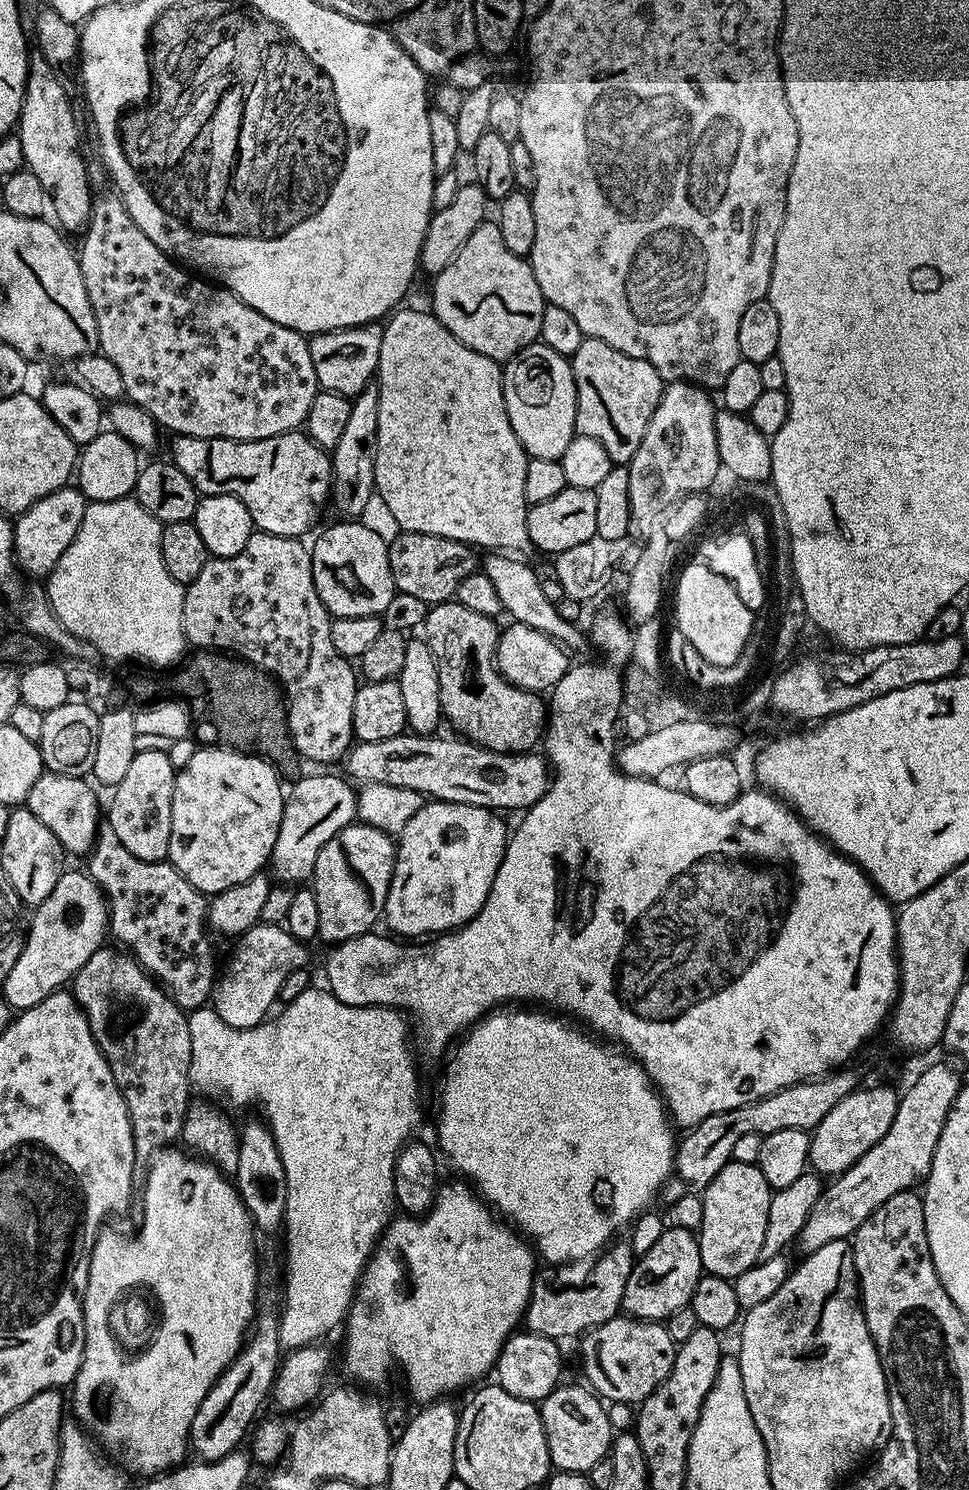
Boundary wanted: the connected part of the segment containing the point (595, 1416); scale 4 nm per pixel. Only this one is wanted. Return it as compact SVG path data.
M561 1383L546 1399L539 1401L542 1426L546 1430L546 1446L550 1450L553 1469L587 1474L599 1460L609 1455L614 1439L605 1401L587 1387Z

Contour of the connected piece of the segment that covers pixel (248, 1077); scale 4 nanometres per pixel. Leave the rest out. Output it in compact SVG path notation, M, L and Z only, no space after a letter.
M309 986L302 994L298 994L298 998L287 1001L283 1005L284 1013L281 1014L277 1020L269 1019L267 1022L258 1025L257 1028L235 1028L234 1026L226 1026L226 1022L222 1022L222 1018L218 1018L215 1007L203 1006L193 1008L187 1013L188 1025L190 1026L190 1050L192 1051L192 1065L190 1066L190 1084L193 1089L196 1088L197 1093L203 1094L208 1098L220 1098L216 1096L225 1096L230 1103L236 1108L244 1108L247 1104L261 1104L264 1107L262 1113L263 1119L266 1121L268 1129L272 1131L272 1136L276 1140L278 1146L278 1154L282 1158L282 1166L286 1166L286 1210L284 1211L284 1226L282 1229L282 1237L284 1236L284 1312L279 1313L280 1318L280 1346L285 1353L293 1352L299 1348L305 1348L311 1344L323 1341L323 1336L328 1336L332 1331L339 1329L343 1325L348 1308L352 1304L352 1299L356 1296L356 1288L360 1284L360 1276L364 1273L364 1267L368 1265L368 1257L372 1255L373 1248L376 1247L377 1240L380 1235L384 1233L384 1229L388 1227L390 1221L393 1219L394 1213L392 1210L397 1207L396 1196L394 1190L394 1176L395 1176L395 1162L396 1156L404 1145L413 1139L412 1131L420 1124L420 1080L416 1077L416 1064L412 1061L412 1052L408 1049L408 1032L410 1036L410 1024L408 1024L403 1015L395 1008L382 1008L379 1006L369 1006L367 1008L355 1008L346 1002L342 1002L339 996L333 994L331 991L323 992L317 986Z

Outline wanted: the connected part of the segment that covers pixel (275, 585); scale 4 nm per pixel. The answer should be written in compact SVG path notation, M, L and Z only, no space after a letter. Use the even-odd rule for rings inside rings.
M256 530L253 531L252 537L248 539L246 546L238 554L210 558L205 562L202 572L184 590L184 613L182 614L184 638L196 650L219 650L225 654L233 652L237 657L247 660L249 664L255 664L256 667L275 678L286 697L288 729L292 735L292 745L296 747L297 752L305 761L313 760L316 764L332 764L335 760L336 763L343 761L354 743L352 723L354 722L354 694L358 687L358 672L353 661L347 656L338 654L338 650L334 650L334 642L330 642L330 626L333 617L330 615L328 607L322 602L322 598L318 598L318 590L314 586L312 554L309 545L303 544L304 542L303 539L295 536L275 536L269 532Z

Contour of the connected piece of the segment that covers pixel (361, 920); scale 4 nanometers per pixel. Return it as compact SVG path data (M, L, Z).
M353 822L318 850L318 862L314 862L310 887L318 898L321 941L329 940L329 945L335 946L377 927L376 919L379 921L384 915L384 903L392 885L396 849L397 845L389 833L369 824Z

